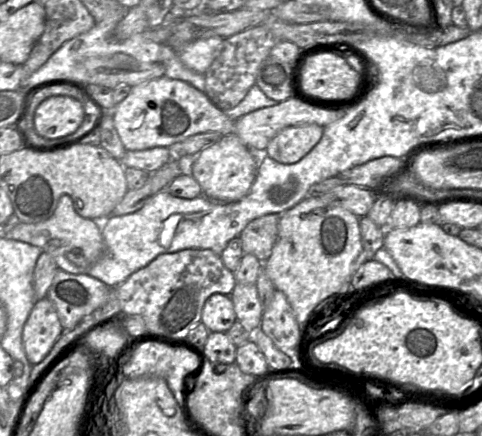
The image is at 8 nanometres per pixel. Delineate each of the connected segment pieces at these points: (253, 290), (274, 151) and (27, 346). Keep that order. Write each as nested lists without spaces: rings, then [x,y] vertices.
[[[236,283],[230,298],[237,320],[246,330],[257,333],[264,309],[260,303],[256,285]]]
[[[317,124],[287,127],[268,143],[266,154],[281,164],[295,164],[318,144],[323,133],[324,127]]]
[[[45,297],[32,308],[22,332],[22,342],[30,364],[40,363],[63,333],[53,303]]]

